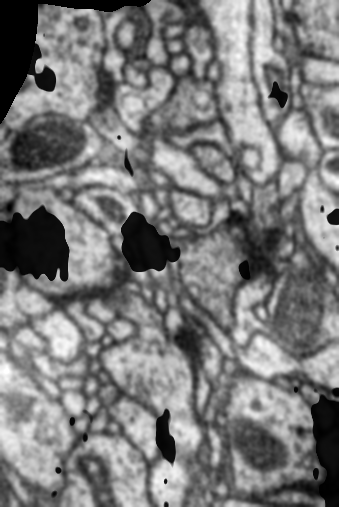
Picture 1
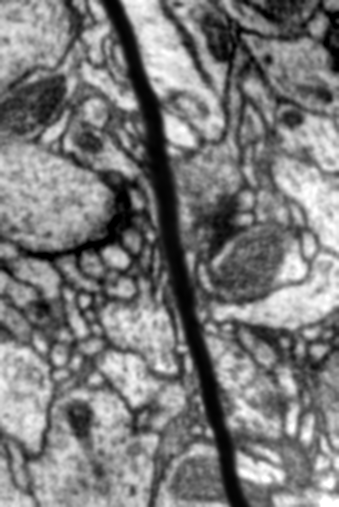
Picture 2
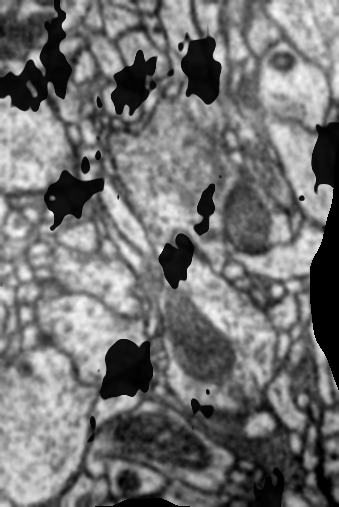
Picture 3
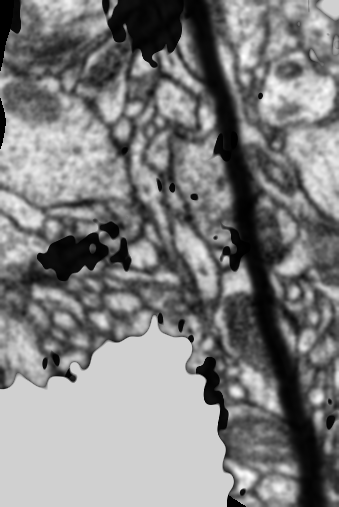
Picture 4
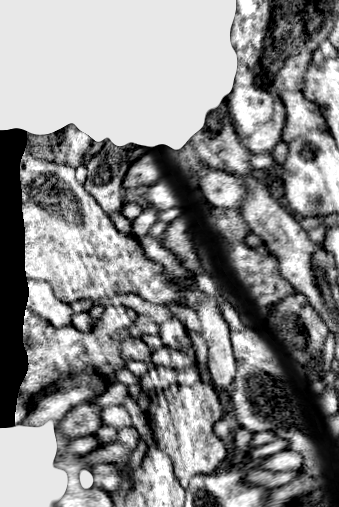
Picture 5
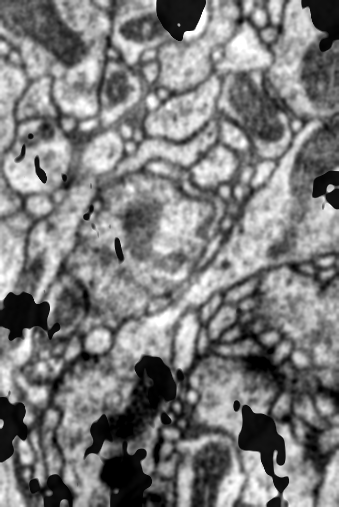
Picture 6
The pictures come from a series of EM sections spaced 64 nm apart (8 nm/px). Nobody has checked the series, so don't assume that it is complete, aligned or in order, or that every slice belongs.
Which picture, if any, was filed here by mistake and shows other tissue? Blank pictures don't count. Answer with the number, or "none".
none

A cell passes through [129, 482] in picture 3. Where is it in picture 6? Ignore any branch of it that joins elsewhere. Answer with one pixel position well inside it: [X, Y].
[209, 481]

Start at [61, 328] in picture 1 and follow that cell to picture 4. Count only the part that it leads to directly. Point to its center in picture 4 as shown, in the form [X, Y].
[30, 218]

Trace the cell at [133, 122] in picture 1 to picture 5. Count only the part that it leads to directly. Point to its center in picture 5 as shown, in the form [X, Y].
[104, 171]

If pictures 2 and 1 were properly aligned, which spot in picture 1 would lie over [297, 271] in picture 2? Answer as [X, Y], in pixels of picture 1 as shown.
[336, 333]

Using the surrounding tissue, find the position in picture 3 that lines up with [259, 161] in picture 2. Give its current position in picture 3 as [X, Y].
[246, 101]

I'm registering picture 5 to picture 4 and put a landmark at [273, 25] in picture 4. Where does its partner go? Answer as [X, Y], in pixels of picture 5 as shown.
[284, 105]

